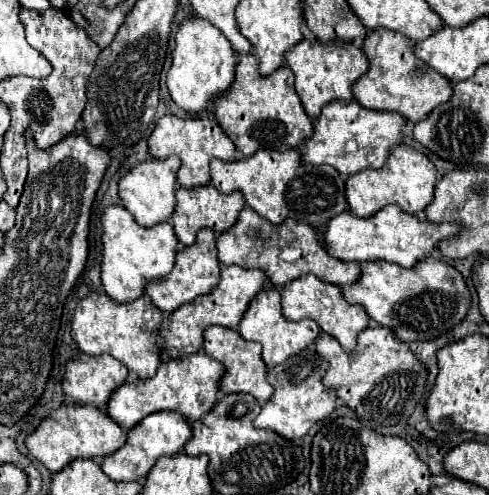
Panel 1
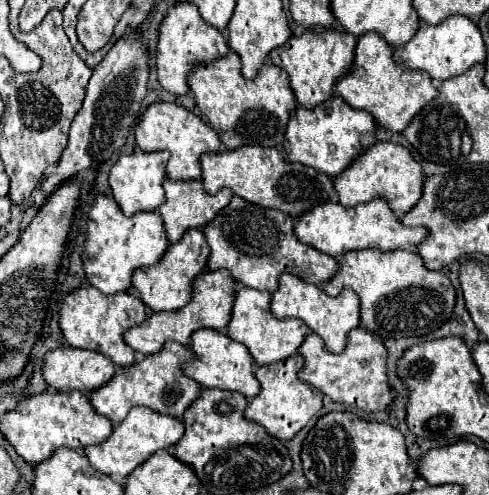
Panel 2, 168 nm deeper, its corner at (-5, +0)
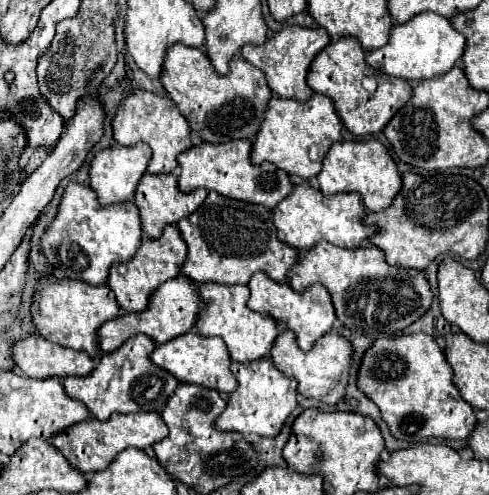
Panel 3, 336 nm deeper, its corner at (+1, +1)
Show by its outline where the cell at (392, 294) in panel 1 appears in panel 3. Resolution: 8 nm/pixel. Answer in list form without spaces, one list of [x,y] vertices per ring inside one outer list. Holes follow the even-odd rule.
[[[320,241],[300,257],[298,265],[290,271],[290,287],[294,291],[304,291],[316,283],[330,291],[338,319],[354,335],[390,337],[418,321],[430,309],[434,299],[424,271],[388,265],[384,253],[376,245],[342,249]]]

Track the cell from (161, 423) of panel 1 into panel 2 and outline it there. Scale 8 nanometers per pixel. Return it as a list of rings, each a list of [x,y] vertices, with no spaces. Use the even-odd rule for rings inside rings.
[[[134,408],[128,412],[124,422],[112,430],[112,434],[100,442],[84,448],[86,458],[90,460],[90,466],[98,470],[100,474],[106,474],[110,478],[126,478],[136,466],[140,466],[146,458],[150,458],[156,450],[172,450],[172,446],[182,438],[184,426],[178,418],[156,414],[148,408]]]

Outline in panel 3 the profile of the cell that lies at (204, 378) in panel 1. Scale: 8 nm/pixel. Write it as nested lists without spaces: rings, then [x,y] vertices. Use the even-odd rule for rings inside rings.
[[[146,335],[132,337],[120,349],[106,353],[106,357],[100,359],[100,363],[90,375],[66,377],[64,389],[72,399],[82,401],[92,417],[102,421],[106,421],[112,413],[134,413],[134,411],[162,413],[166,401],[180,385],[180,381],[172,373],[166,373],[166,369],[150,361],[150,353],[154,349],[156,349],[156,341],[150,341],[150,337]]]

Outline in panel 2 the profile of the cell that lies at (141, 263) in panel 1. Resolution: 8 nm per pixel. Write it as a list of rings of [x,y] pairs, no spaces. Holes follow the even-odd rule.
[[[98,194],[88,210],[84,242],[86,278],[104,294],[126,292],[130,288],[132,270],[140,266],[152,266],[152,262],[158,262],[160,254],[164,254],[168,244],[170,242],[164,234],[164,226],[160,226],[160,214],[156,214],[156,210],[138,212],[128,218],[120,214],[120,208],[116,206],[110,194]]]

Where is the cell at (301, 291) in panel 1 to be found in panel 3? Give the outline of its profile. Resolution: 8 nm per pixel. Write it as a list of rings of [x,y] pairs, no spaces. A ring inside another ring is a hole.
[[[254,273],[248,287],[250,287],[248,307],[254,311],[260,311],[260,313],[268,313],[278,321],[284,321],[288,325],[288,329],[292,329],[296,333],[298,345],[304,351],[310,351],[314,347],[314,341],[318,341],[318,337],[326,335],[336,321],[330,293],[322,285],[312,285],[310,289],[298,293],[298,291],[290,289],[288,283],[282,285],[282,283],[270,281],[270,277],[266,277],[266,273]]]

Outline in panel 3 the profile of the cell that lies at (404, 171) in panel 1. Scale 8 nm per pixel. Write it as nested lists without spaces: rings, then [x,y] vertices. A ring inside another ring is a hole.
[[[338,141],[330,147],[326,153],[326,159],[322,161],[322,171],[318,173],[320,191],[324,195],[336,195],[354,191],[364,197],[364,205],[368,211],[382,211],[390,207],[390,199],[394,199],[402,191],[402,177],[396,167],[396,161],[390,157],[388,149],[376,141]]]

